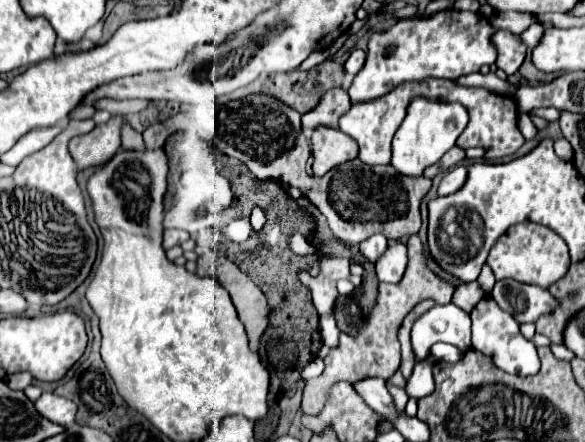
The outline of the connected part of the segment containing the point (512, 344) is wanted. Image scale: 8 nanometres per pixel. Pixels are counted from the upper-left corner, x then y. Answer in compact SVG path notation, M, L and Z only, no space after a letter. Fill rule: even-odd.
M488 298L488 306L484 308L482 302L470 312L472 318L472 346L484 354L492 358L492 364L508 374L518 374L518 376L532 376L540 370L540 360L536 354L536 346L526 340L520 334L518 322L512 318L512 314L504 312L498 308L498 304Z

